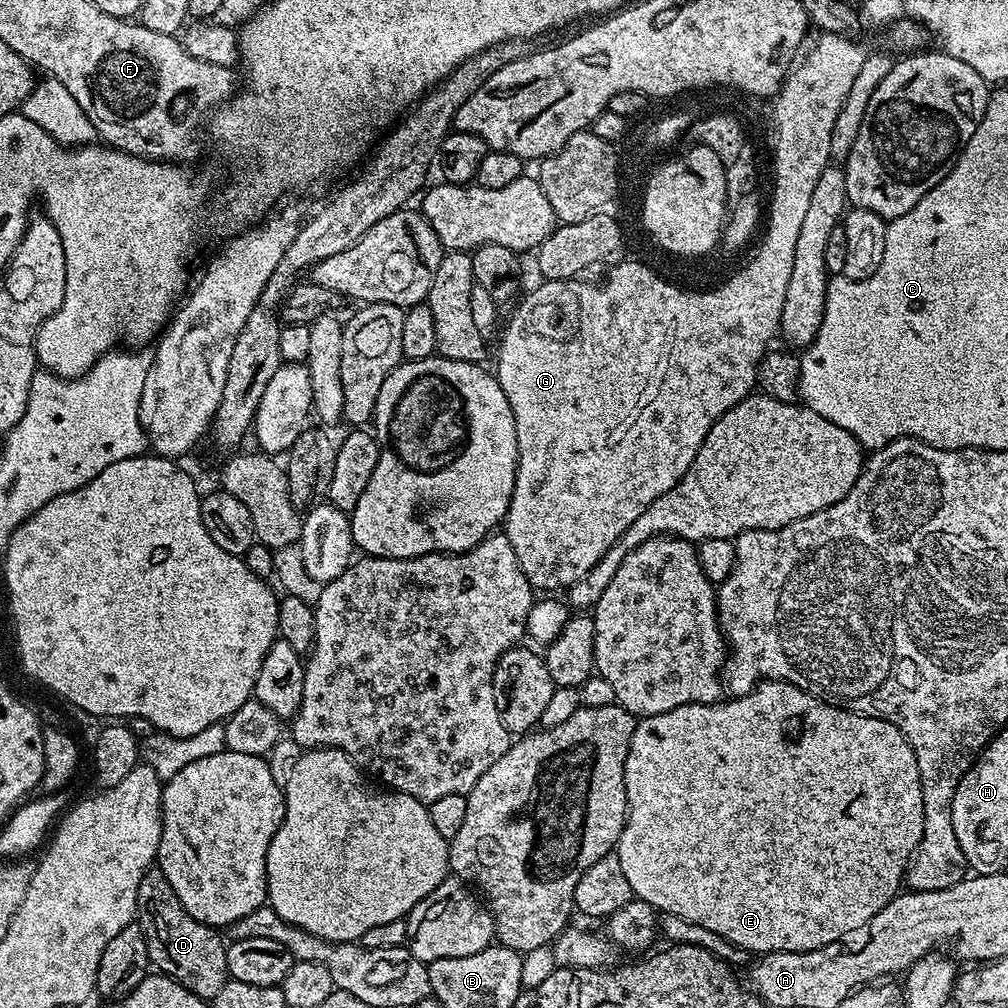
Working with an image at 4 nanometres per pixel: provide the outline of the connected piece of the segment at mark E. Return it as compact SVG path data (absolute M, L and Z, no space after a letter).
M762 680L751 690L733 695L731 698L733 700L724 698L715 704L683 704L666 714L654 714L637 719L636 729L630 738L630 750L626 754L624 763L628 817L616 843L614 855L618 858L618 862L622 862L622 870L626 873L626 882L630 882L633 897L644 900L651 908L656 909L657 913L677 915L686 922L698 923L699 926L704 926L706 929L714 931L715 934L722 935L734 946L745 948L751 954L818 950L822 946L842 938L842 934L850 934L850 930L858 930L858 926L870 922L870 918L874 918L874 914L878 914L878 910L882 910L882 906L886 906L901 891L906 880L909 863L924 837L924 795L918 774L918 758L914 754L910 742L906 742L906 738L898 730L898 726L880 720L876 716L866 716L858 712L849 712L846 708L837 708L836 705L828 704L826 701L818 699L817 696L811 696L809 692L798 686L787 684L785 680Z

